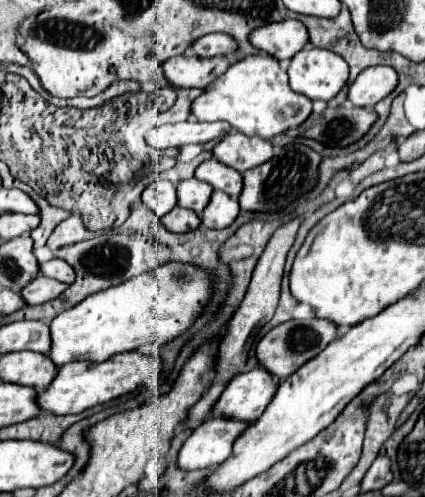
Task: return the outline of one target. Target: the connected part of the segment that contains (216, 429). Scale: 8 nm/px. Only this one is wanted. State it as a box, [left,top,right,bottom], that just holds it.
[177,418,247,470]

